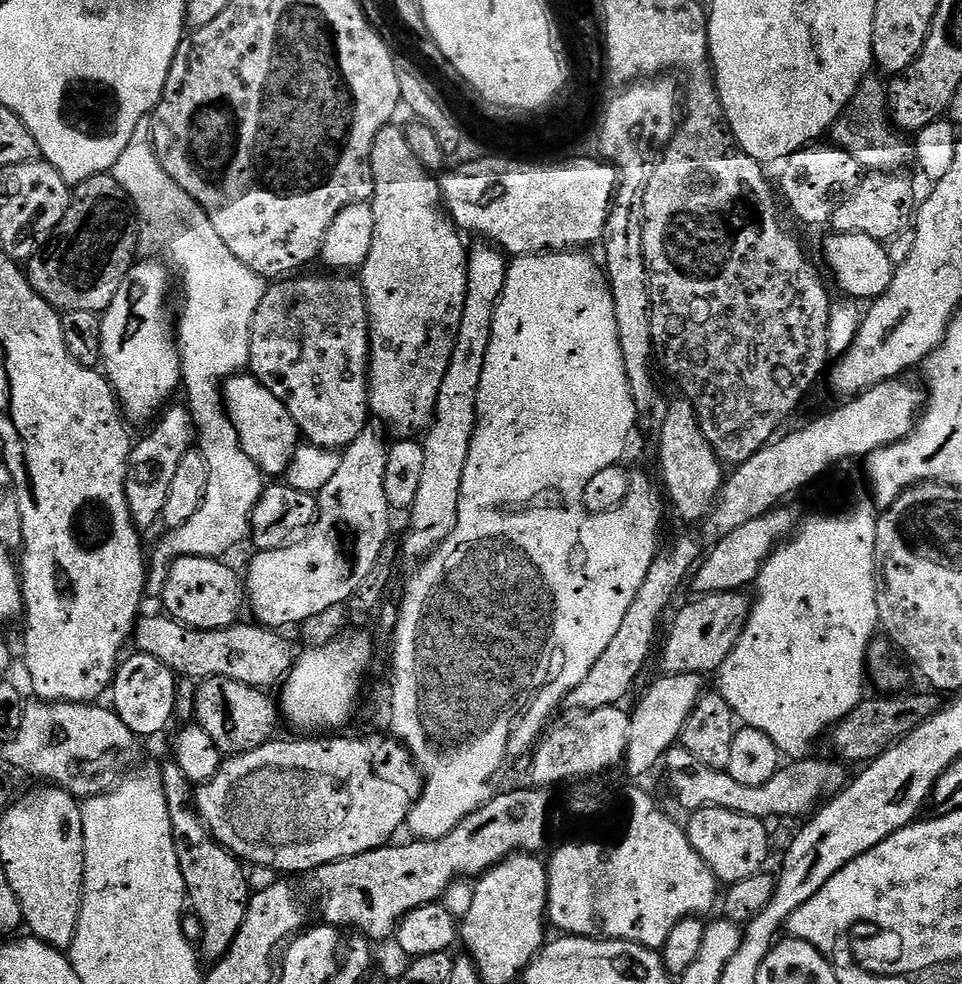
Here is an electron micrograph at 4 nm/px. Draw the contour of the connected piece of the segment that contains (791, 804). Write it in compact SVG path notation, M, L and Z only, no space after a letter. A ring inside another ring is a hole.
M679 746L668 749L662 761L662 769L664 768L664 776L668 779L669 790L676 795L676 800L685 808L685 813L691 814L703 808L721 808L768 822L771 821L771 816L807 817L817 811L821 801L835 796L849 783L850 776L844 773L843 763L832 758L812 759L796 758L785 763L776 771L774 778L770 778L770 782L762 782L762 786L742 786L742 782L737 782L728 771L705 766L698 762L698 758L694 758L694 754L690 754L690 750Z

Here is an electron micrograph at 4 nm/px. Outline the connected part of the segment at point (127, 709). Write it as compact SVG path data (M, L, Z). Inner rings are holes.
M137 651L135 655L128 661L125 659L117 667L116 675L112 678L110 704L137 738L156 736L176 716L178 677L172 669L164 665L161 657L148 656L141 651Z

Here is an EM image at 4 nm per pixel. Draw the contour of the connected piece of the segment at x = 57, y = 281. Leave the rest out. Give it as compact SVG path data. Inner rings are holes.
M111 174L91 176L81 184L75 185L68 209L62 222L57 226L55 235L31 260L27 261L26 275L28 281L32 283L33 290L51 308L61 313L90 310L102 314L110 306L110 302L114 302L118 286L122 286L122 282L128 277L128 272L137 259L136 248L138 249L138 220L128 198L128 191Z

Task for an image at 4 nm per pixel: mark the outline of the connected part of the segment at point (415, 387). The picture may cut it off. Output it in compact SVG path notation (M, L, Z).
M391 123L382 130L378 130L378 138L374 138L374 150L372 151L372 173L374 174L374 194L370 203L374 214L374 242L370 242L370 254L366 254L366 262L358 272L359 279L364 285L364 297L368 307L368 343L370 345L368 406L371 415L377 421L383 422L391 431L393 428L397 432L395 434L397 437L408 438L413 434L423 433L431 425L436 414L438 390L442 390L442 378L446 378L446 370L450 366L450 358L454 354L458 326L462 326L462 310L466 302L466 286L468 285L469 249L464 248L465 237L445 209L444 201L440 195L439 179L414 156L414 151L410 150L410 145L404 137L403 127Z

